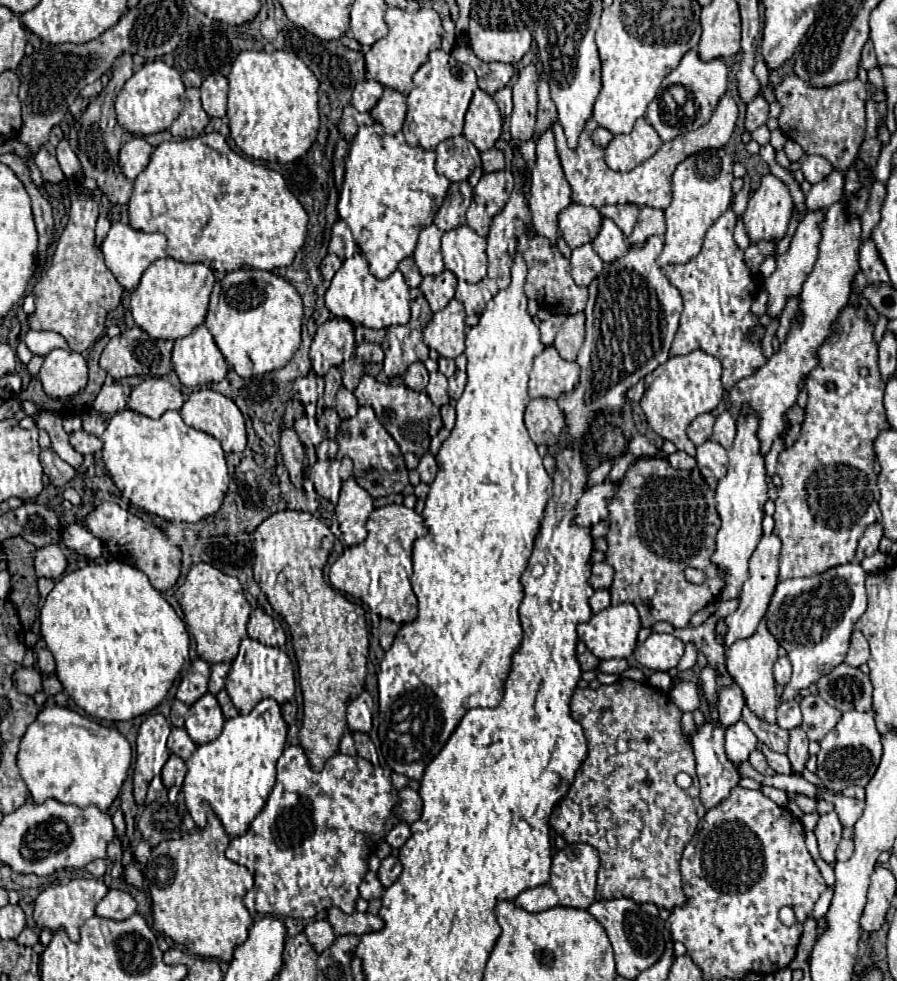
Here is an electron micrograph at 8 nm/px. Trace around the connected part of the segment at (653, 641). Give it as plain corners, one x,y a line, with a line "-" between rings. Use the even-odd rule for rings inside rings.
651,633
647,637
647,641
643,645
639,645
639,663
653,671
669,671
669,669
677,667
681,655
683,655
683,641
673,635
667,635
667,633

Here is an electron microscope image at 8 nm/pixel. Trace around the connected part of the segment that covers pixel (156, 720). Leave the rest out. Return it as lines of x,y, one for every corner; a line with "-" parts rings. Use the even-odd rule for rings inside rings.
161,713
149,715
139,727
137,761
133,771
133,787
135,787
133,793
137,805
143,805
151,779
161,773
163,765
169,759
169,749
165,745
169,731
171,725

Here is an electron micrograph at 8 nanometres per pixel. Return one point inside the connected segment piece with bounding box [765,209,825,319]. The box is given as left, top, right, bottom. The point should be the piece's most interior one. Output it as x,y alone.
797,262

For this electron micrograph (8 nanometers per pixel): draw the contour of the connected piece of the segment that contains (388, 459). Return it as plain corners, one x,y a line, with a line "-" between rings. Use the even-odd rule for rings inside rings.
359,407
359,413
353,419
345,419
341,423
337,433
337,445
337,459
349,457
353,461
353,477
357,485
361,485
373,499
387,497
391,493
401,493
409,483
403,455
393,437
377,421
375,411
371,407

